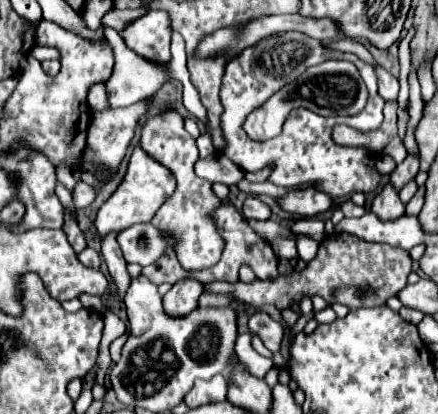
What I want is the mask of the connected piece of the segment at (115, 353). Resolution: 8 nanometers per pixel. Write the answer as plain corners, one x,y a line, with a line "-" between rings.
125,332
121,337
118,337
110,345
110,356
114,363
118,362
121,358
121,350
125,342
127,341
129,333

